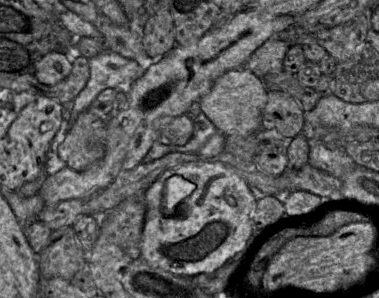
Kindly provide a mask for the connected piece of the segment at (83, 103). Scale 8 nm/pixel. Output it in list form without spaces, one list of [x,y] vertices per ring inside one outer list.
[[[104,49],[98,55],[90,58],[89,69],[90,78],[85,87],[71,104],[63,105],[67,110],[69,129],[78,115],[88,109],[103,90],[126,88],[145,71],[135,60],[126,58],[109,49]]]

